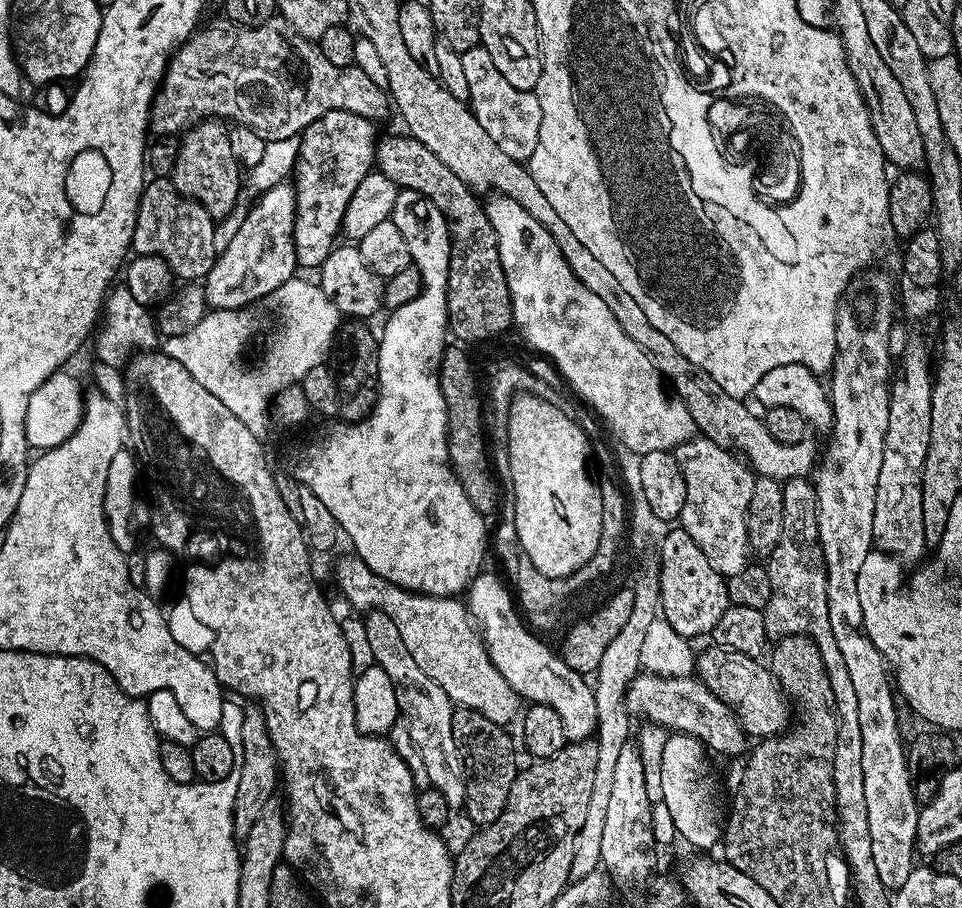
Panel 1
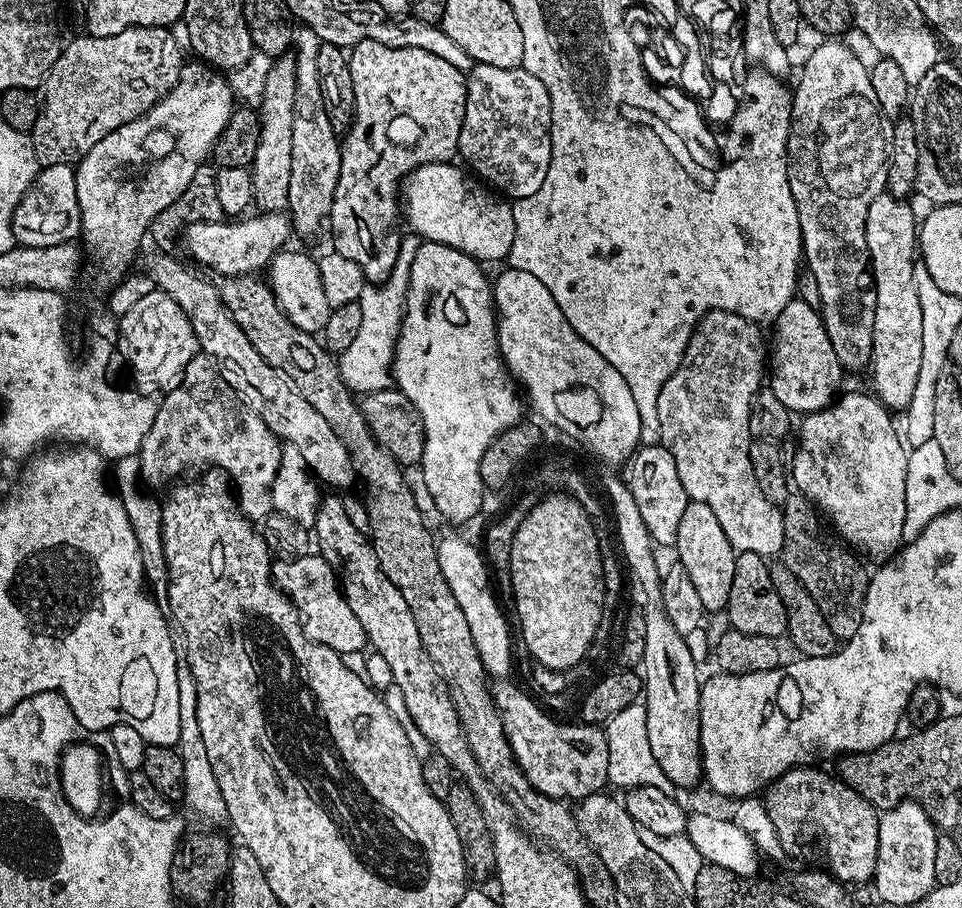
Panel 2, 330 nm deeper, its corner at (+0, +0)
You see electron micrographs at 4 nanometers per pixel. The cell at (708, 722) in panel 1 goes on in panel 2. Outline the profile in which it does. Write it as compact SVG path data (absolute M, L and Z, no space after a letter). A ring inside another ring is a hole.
M500 678L493 683L493 703L500 712L516 764L526 774L530 784L547 797L572 802L579 802L603 791L608 784L605 729L583 722L564 724L554 720L555 717L524 688L522 690L510 681Z

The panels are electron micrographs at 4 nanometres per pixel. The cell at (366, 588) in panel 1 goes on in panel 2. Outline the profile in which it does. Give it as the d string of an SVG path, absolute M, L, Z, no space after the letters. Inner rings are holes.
M309 554L293 560L277 559L272 565L272 579L295 605L308 640L330 646L330 650L341 654L365 651L367 635L341 592L336 572L324 561L323 556Z

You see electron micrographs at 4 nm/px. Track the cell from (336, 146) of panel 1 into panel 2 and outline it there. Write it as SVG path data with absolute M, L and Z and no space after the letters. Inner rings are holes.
M360 40L357 44L353 44L350 49L348 65L350 66L350 78L354 78L356 113L340 146L340 169L338 170L338 186L334 190L330 232L332 228L332 240L336 243L333 244L334 250L338 254L342 254L342 258L350 258L350 262L358 262L358 266L364 271L365 281L384 282L387 281L390 270L394 270L394 258L398 258L401 233L396 232L396 227L402 224L402 204L398 199L402 192L402 181L415 168L421 168L424 164L447 164L457 155L460 135L462 134L462 122L464 121L468 81L465 73L458 70L458 66L450 66L450 62L445 62L443 58L438 58L426 50L395 48L373 40Z

